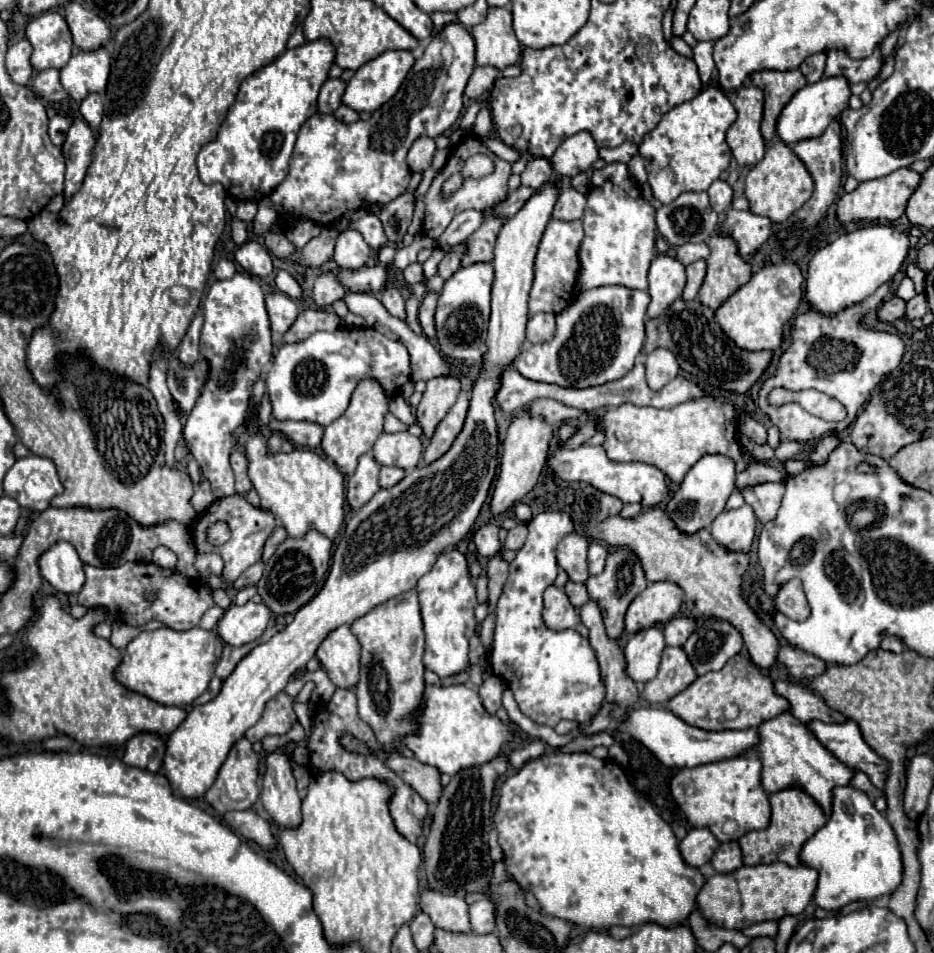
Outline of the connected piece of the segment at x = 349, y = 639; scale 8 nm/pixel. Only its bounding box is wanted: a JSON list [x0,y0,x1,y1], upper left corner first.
[316,625,360,687]

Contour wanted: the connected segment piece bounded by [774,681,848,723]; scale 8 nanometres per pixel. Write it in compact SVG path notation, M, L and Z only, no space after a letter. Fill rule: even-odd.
M776 681L776 693L786 697L790 701L790 711L800 723L808 723L812 719L824 721L824 723L844 723L848 721L840 711L830 709L830 719L828 719L828 705L820 695L814 695L812 691L800 687L800 685L790 685L786 681Z

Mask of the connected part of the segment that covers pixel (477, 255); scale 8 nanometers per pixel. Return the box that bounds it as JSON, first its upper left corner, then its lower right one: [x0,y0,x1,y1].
[462,217,504,265]

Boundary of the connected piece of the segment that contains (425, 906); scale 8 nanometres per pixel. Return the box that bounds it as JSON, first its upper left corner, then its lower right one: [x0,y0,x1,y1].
[420,889,472,931]

